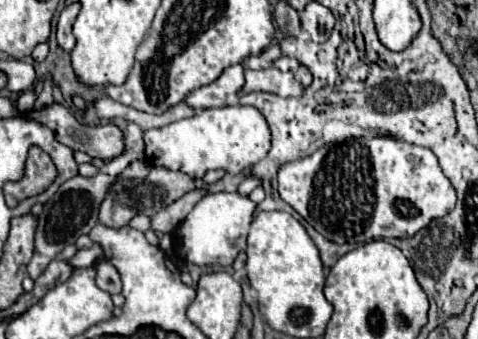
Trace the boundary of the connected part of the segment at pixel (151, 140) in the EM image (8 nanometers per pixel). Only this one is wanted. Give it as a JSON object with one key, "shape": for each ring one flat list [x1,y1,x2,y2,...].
{"shape":[[217,107,203,109,189,119,145,131,145,157,157,167,175,169,191,179,203,179,209,169,225,169,239,175,261,161,271,147,271,133,265,117,255,107]]}

